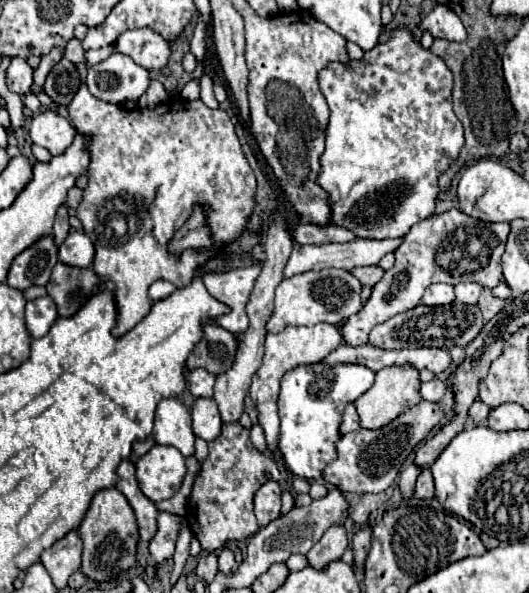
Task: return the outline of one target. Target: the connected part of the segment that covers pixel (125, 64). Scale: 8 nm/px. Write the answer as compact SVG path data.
M113 52L107 60L89 66L87 88L93 96L109 104L139 100L149 86L149 72L129 56Z

